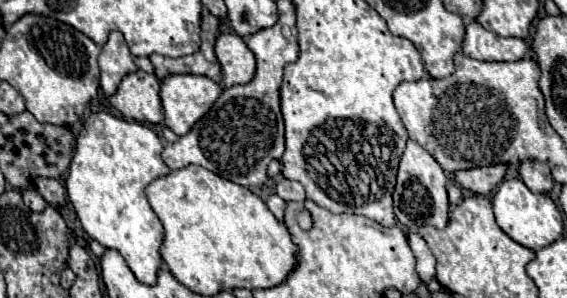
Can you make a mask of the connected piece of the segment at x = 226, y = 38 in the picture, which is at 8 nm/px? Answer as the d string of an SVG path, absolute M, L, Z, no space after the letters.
M224 32L216 40L216 56L222 64L222 86L248 84L256 72L256 58L244 38L234 32Z

